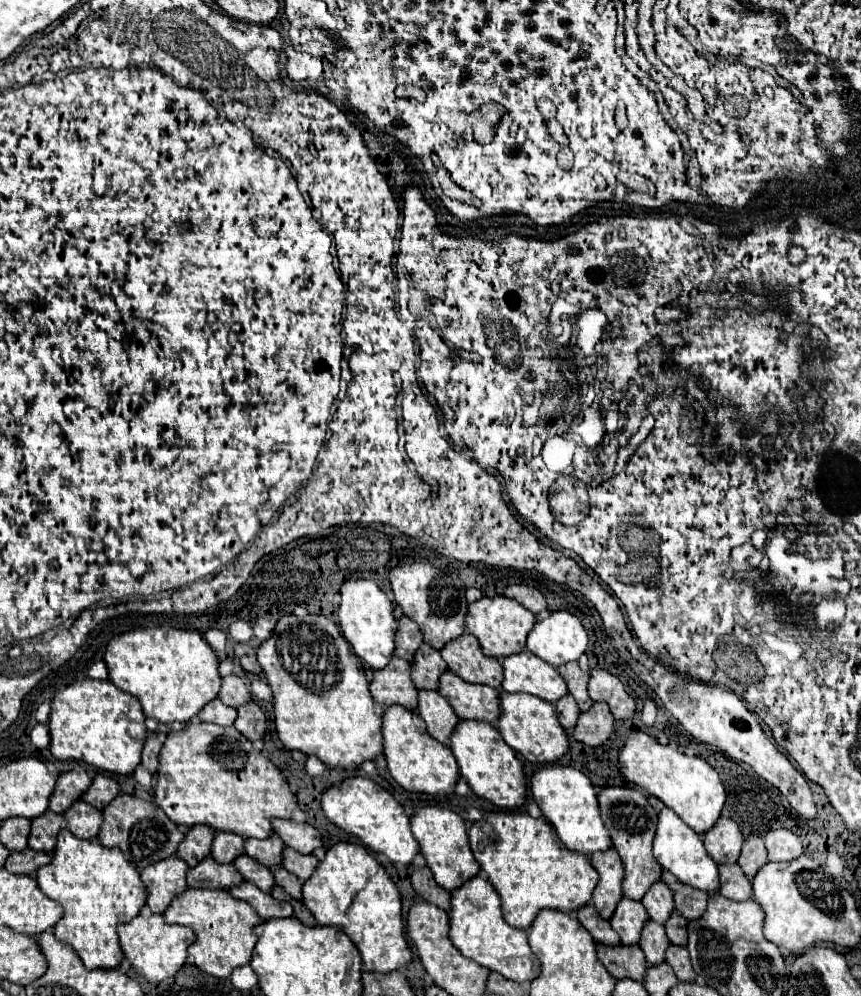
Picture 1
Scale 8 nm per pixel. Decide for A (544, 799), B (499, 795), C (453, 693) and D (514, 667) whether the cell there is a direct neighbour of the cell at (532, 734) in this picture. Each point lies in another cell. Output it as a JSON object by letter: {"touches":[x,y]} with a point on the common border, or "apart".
{"A":{"touches":[548,763]},"B":{"touches":[504,740]},"C":{"touches":[499,707]},"D":{"touches":[528,693]}}

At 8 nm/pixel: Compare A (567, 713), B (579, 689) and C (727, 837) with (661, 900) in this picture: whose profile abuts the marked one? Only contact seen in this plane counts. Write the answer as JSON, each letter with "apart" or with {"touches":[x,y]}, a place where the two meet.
{"A":"apart","B":"apart","C":"apart"}

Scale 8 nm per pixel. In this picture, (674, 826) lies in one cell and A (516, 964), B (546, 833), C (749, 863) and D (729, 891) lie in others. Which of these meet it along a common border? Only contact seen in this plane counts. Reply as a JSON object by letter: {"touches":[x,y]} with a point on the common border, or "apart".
{"A":"apart","B":"apart","C":"apart","D":{"touches":[718,876]}}

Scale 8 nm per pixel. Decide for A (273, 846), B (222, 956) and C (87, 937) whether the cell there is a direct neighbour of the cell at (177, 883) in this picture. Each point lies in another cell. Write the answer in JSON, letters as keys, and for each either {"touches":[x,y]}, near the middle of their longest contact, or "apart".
{"A":"apart","B":{"touches":[172,897]},"C":{"touches":[144,886]}}

